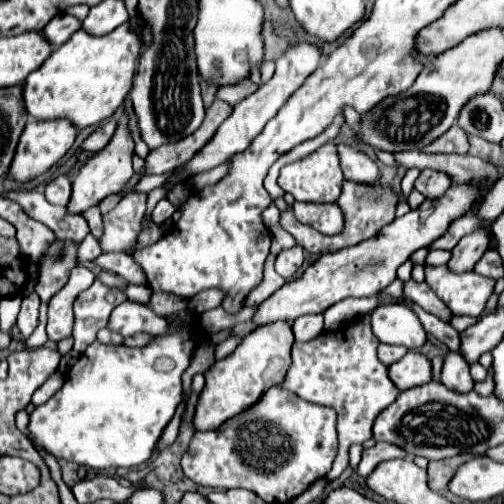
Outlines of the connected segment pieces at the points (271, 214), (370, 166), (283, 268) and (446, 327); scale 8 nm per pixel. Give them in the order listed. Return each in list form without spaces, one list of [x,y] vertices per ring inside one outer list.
[[[272,203],[264,212],[262,213],[262,219],[264,225],[271,229],[274,226],[279,224],[280,211],[279,209]]]
[[[338,144],[338,158],[340,158],[340,168],[346,180],[354,182],[364,182],[364,184],[374,184],[380,180],[378,166],[374,160],[360,148],[352,148],[346,144]]]
[[[294,246],[290,250],[284,250],[278,254],[276,258],[276,272],[284,278],[292,278],[298,268],[304,264],[304,248],[302,246]]]
[[[412,304],[412,310],[414,310],[416,316],[420,318],[420,322],[424,324],[424,328],[426,328],[428,334],[434,334],[434,336],[436,336],[440,342],[444,342],[452,352],[458,352],[458,354],[460,354],[460,334],[458,334],[448,322],[438,320],[436,316],[428,314],[426,310],[422,310],[422,308],[416,306],[416,304]]]

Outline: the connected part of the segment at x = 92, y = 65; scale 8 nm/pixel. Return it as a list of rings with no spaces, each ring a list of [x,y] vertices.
[[[130,22],[104,36],[92,36],[78,30],[26,78],[26,112],[36,120],[68,118],[76,128],[86,128],[110,118],[132,88],[132,76],[136,72],[140,54],[142,44],[138,34],[132,32]]]

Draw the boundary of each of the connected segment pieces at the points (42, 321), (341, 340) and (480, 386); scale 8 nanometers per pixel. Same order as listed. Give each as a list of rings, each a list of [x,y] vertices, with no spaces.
[[[41,303],[39,309],[39,325],[32,335],[26,340],[26,348],[39,348],[46,344],[48,341],[46,333],[47,324],[47,310],[48,303]]]
[[[364,314],[342,330],[322,332],[312,342],[296,342],[292,348],[292,366],[288,368],[286,380],[280,388],[286,388],[314,404],[330,406],[337,412],[340,450],[326,476],[328,482],[336,480],[346,470],[350,444],[362,444],[372,438],[374,418],[400,394],[388,376],[388,368],[376,356],[378,344],[380,342],[370,330],[370,314]]]
[[[488,370],[488,376],[484,382],[476,382],[474,384],[474,390],[482,396],[490,396],[494,392],[494,382],[492,382],[492,370]]]

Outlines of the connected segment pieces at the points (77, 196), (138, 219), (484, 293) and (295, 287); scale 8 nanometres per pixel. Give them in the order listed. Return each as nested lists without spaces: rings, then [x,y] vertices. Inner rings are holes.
[[[126,120],[118,122],[118,128],[112,136],[112,140],[100,150],[96,152],[80,170],[80,174],[76,176],[76,180],[72,182],[72,198],[68,204],[68,212],[74,214],[82,214],[84,210],[88,210],[90,206],[100,204],[106,196],[116,194],[122,190],[122,186],[132,178],[134,170],[132,170],[132,158],[134,158],[134,140],[132,140],[132,132]]]
[[[136,192],[124,196],[116,208],[104,214],[104,232],[100,238],[100,248],[104,252],[124,252],[134,254],[140,232],[146,220],[146,194]]]
[[[426,266],[426,282],[454,314],[466,314],[466,316],[476,316],[476,318],[484,312],[486,300],[494,292],[494,284],[496,284],[496,280],[480,276],[474,270],[454,274],[448,266]]]
[[[466,182],[452,184],[440,200],[424,200],[416,210],[408,212],[402,218],[396,218],[392,224],[384,226],[380,234],[370,240],[364,240],[356,246],[342,248],[338,252],[324,252],[300,278],[286,282],[280,290],[276,290],[268,300],[264,300],[254,314],[254,322],[258,326],[270,324],[276,320],[294,322],[304,314],[318,314],[330,308],[332,304],[354,296],[374,296],[382,288],[386,288],[394,278],[400,264],[404,264],[418,248],[430,246],[434,240],[446,234],[448,226],[466,216],[470,208],[482,198],[482,182]]]

